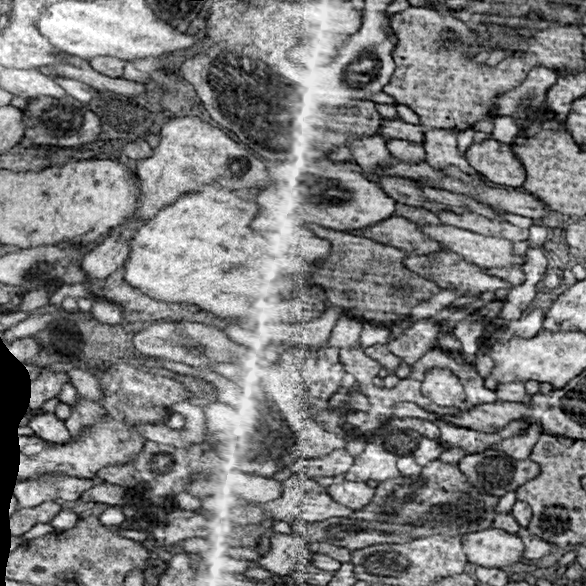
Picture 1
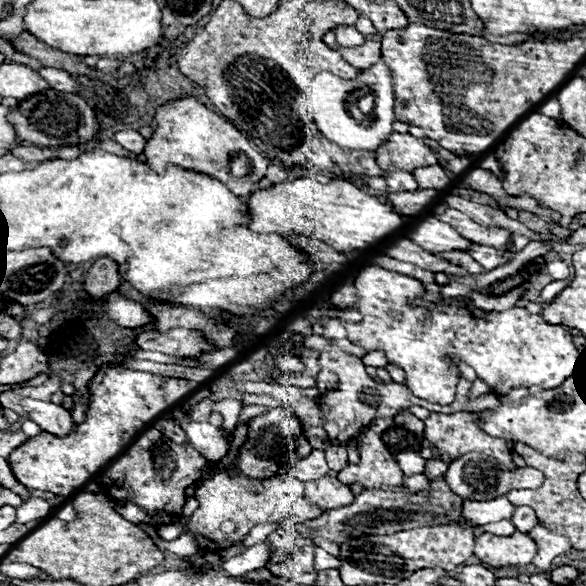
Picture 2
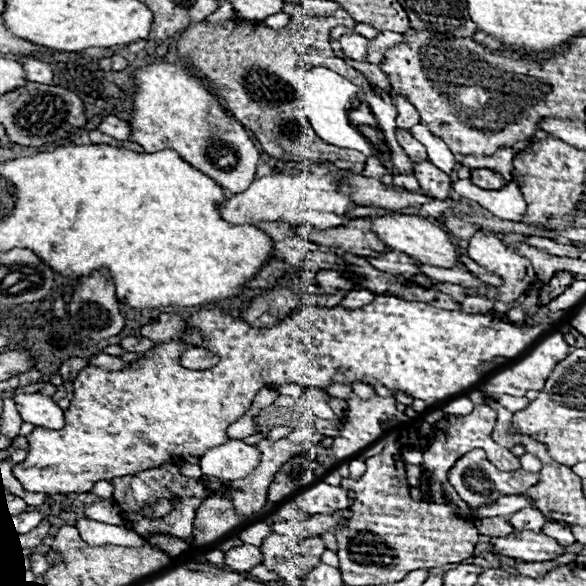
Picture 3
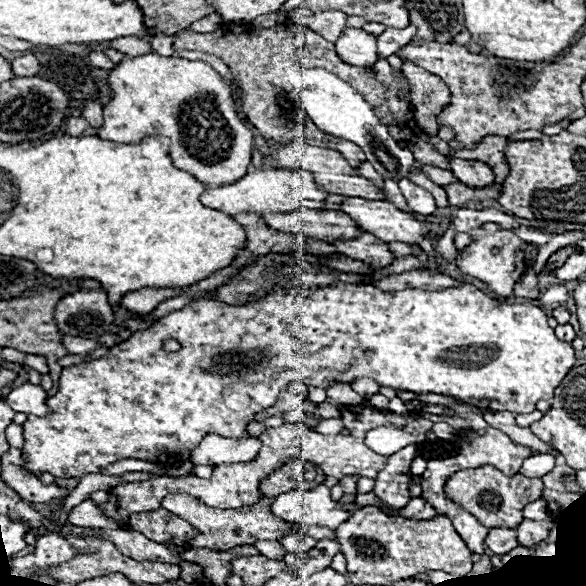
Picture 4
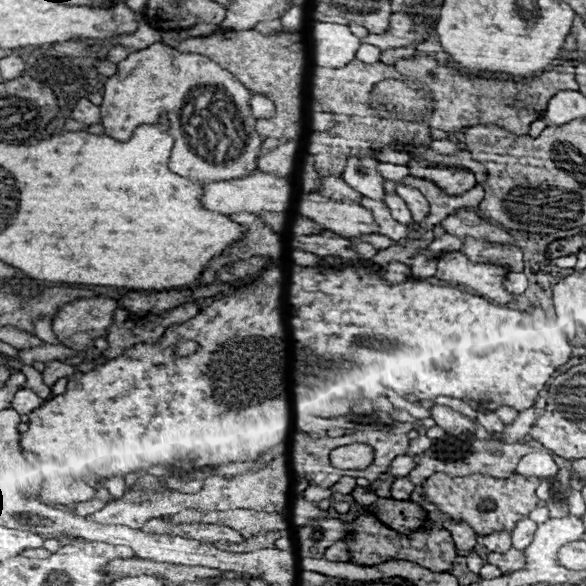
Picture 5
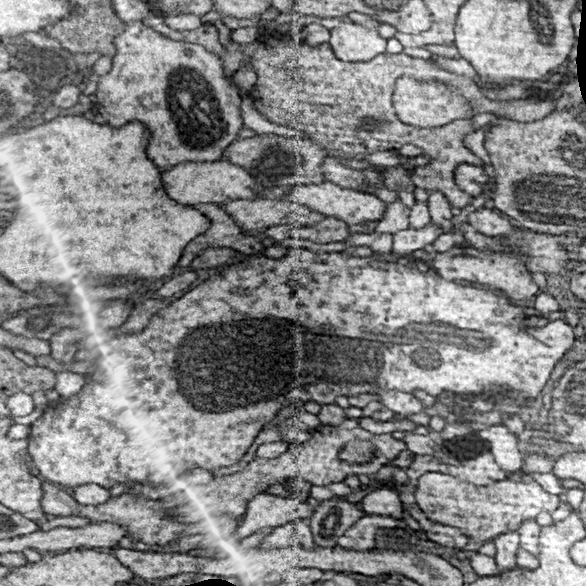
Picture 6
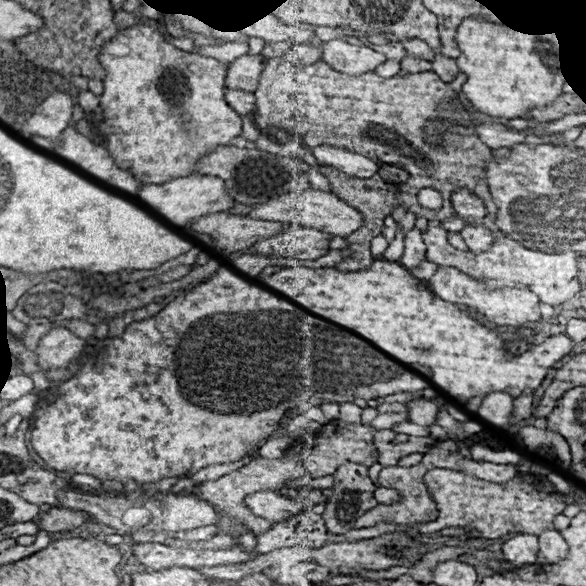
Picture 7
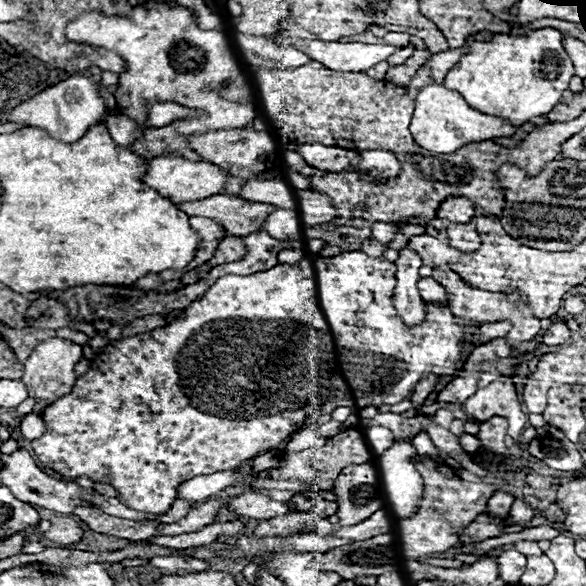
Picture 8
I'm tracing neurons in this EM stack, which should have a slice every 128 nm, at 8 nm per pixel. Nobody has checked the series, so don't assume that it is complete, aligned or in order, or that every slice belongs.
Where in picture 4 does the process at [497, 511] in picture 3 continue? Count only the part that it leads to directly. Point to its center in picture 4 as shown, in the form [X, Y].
[538, 510]

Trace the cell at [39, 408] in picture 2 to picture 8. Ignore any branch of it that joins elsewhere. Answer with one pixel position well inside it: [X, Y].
[9, 393]

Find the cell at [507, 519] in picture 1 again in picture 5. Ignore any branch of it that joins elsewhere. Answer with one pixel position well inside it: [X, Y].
[501, 543]

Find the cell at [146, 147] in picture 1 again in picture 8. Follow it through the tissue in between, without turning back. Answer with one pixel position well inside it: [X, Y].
[69, 109]

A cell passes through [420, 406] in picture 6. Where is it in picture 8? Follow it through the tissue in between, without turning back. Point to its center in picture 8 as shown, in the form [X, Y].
[396, 485]

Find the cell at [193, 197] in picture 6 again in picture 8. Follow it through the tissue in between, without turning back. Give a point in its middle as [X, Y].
[181, 182]

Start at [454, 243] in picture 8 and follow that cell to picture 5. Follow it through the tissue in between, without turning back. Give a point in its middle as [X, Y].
[463, 224]

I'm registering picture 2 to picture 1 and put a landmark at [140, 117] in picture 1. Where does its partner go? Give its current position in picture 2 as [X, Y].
[146, 116]

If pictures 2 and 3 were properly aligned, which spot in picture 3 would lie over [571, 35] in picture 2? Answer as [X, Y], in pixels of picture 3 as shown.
[568, 33]

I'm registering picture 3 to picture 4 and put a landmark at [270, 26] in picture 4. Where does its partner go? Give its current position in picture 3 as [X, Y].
[272, 29]

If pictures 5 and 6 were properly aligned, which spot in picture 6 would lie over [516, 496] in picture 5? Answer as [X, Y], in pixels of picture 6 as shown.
[520, 492]

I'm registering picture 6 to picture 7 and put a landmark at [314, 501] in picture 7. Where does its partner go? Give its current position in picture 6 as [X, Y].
[303, 505]

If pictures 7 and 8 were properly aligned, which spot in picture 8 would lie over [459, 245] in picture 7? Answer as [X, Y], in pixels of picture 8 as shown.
[451, 240]

